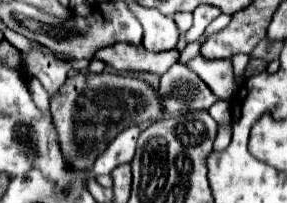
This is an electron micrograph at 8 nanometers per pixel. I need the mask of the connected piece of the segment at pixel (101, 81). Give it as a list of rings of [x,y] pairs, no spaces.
[[[73,73],[61,89],[51,95],[51,115],[61,137],[61,149],[75,169],[89,169],[105,145],[113,141],[125,125],[155,121],[161,111],[163,107],[157,93],[145,81],[113,73]]]

